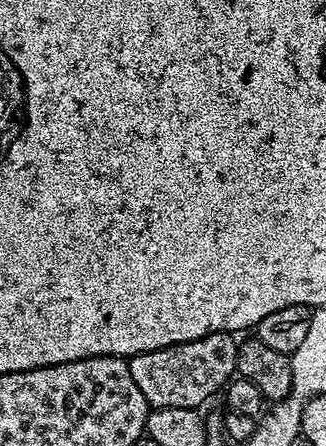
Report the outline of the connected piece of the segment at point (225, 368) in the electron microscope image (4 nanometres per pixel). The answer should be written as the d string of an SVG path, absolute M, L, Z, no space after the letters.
M221 331L196 341L156 349L148 353L129 356L132 381L144 393L147 403L155 407L201 408L205 399L221 392L235 378L238 366L239 340L231 332Z

